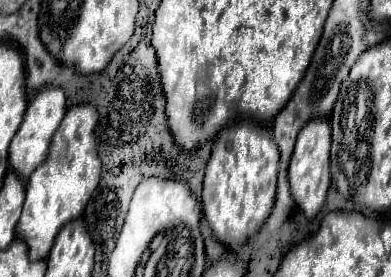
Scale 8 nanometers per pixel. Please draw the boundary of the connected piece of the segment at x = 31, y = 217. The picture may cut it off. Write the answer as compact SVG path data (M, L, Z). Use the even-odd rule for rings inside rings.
M80 104L70 108L58 126L58 132L54 136L54 150L50 158L34 170L34 174L26 184L26 202L24 202L22 216L16 224L16 236L26 242L32 260L44 260L50 254L52 242L60 232L60 228L66 222L82 216L92 192L100 182L102 162L98 158L96 138L94 138L96 114L98 112L92 104ZM58 144L64 144L64 158L66 158L64 162L56 162L60 154Z

